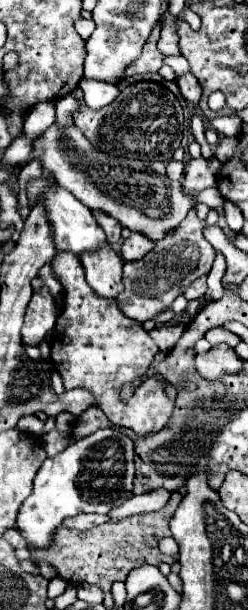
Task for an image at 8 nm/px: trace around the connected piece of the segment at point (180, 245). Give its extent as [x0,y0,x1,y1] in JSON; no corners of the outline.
[117,206,215,322]

